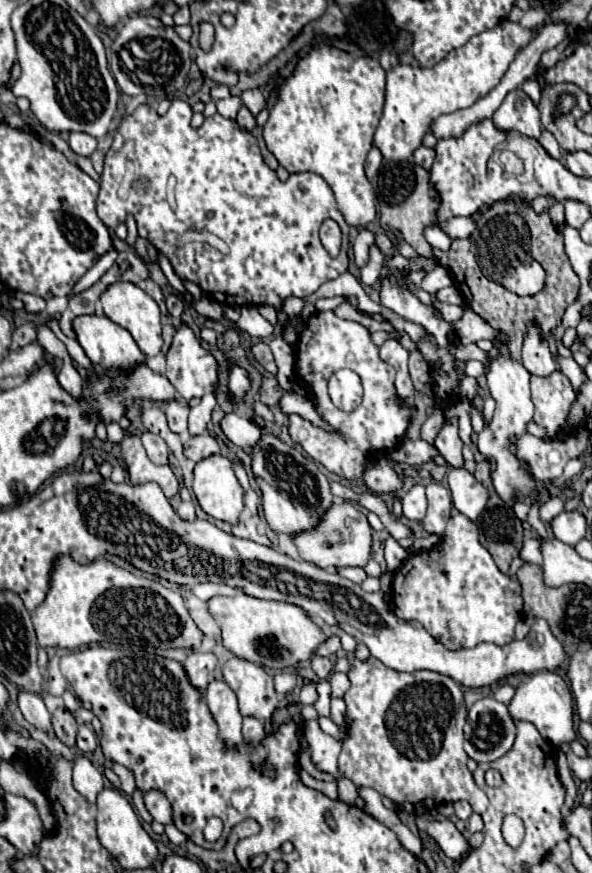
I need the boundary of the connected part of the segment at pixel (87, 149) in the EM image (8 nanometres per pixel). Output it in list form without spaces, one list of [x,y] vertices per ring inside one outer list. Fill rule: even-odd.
[[[70,133],[68,145],[70,145],[70,149],[76,155],[90,157],[94,153],[94,149],[96,149],[96,139],[90,137],[90,135],[86,135],[86,133]]]

